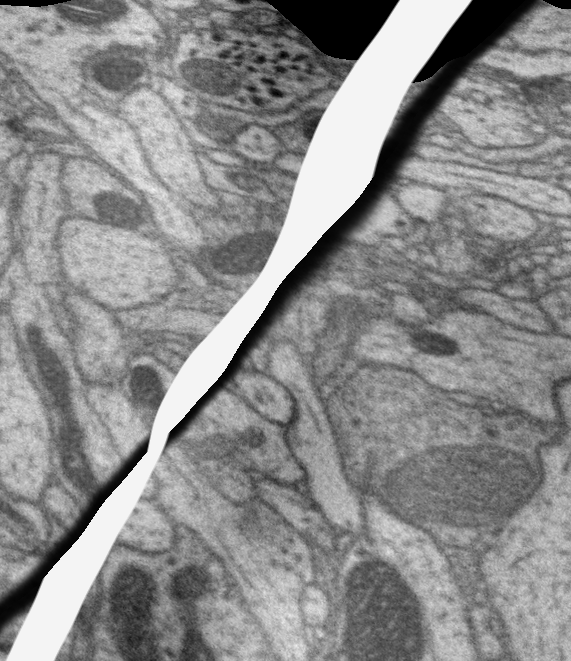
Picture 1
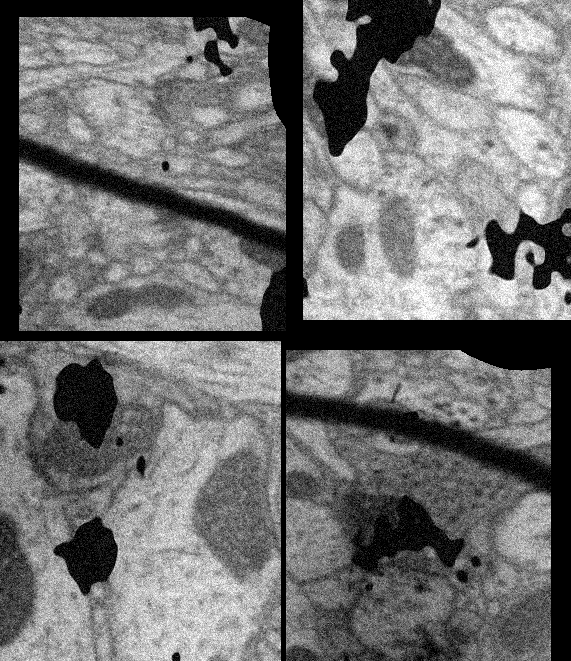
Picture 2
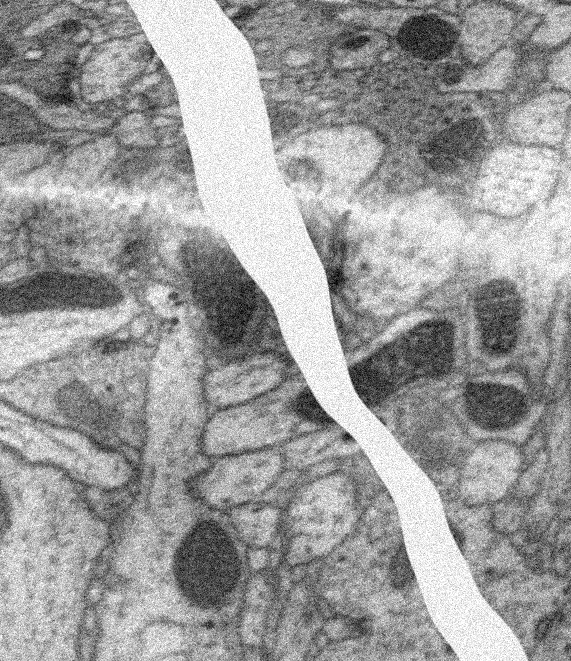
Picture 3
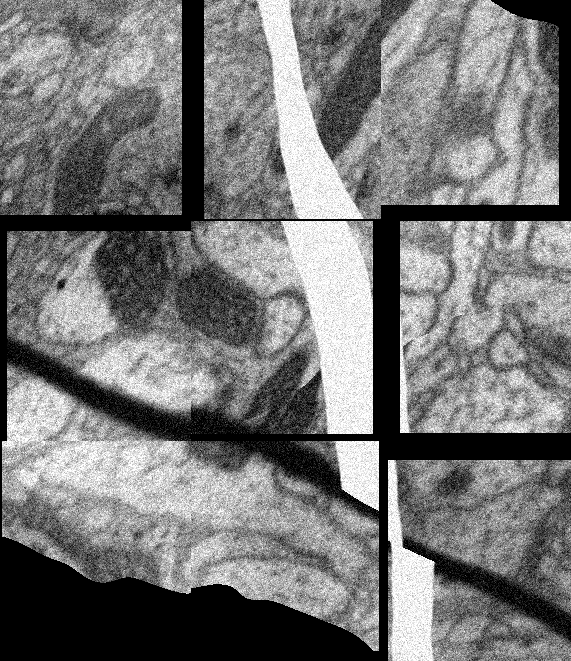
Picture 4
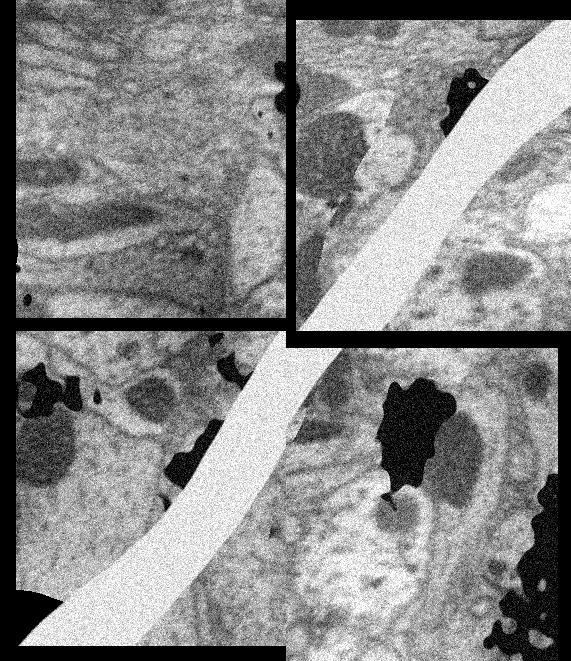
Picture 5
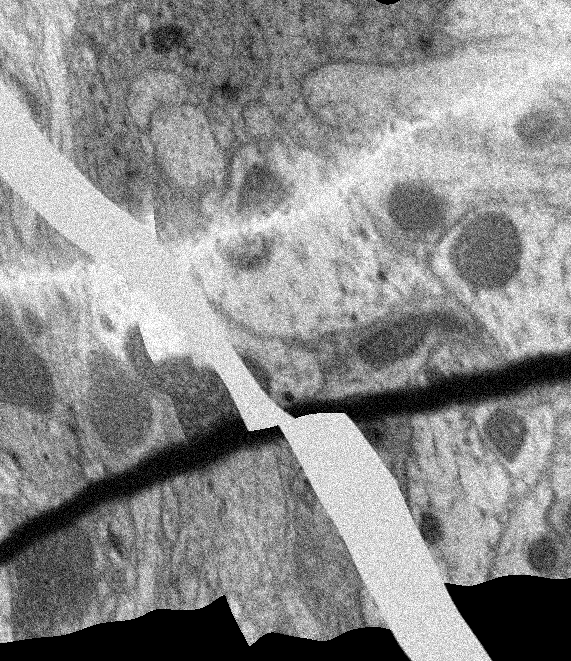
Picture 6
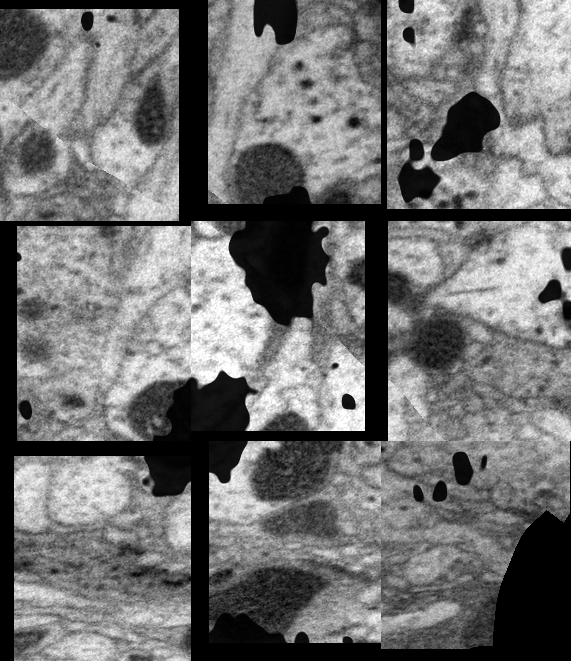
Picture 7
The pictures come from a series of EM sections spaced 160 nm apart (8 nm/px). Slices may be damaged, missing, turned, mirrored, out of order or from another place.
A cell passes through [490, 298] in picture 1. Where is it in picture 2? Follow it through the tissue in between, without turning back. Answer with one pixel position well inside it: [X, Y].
[191, 272]

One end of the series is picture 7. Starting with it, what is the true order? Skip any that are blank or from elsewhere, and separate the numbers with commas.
7, 6, 5, 4, 3, 2, 1

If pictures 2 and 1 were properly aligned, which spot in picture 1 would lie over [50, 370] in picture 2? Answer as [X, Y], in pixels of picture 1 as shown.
[427, 408]

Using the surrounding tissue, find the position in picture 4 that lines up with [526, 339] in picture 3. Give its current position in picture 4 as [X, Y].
[216, 478]

